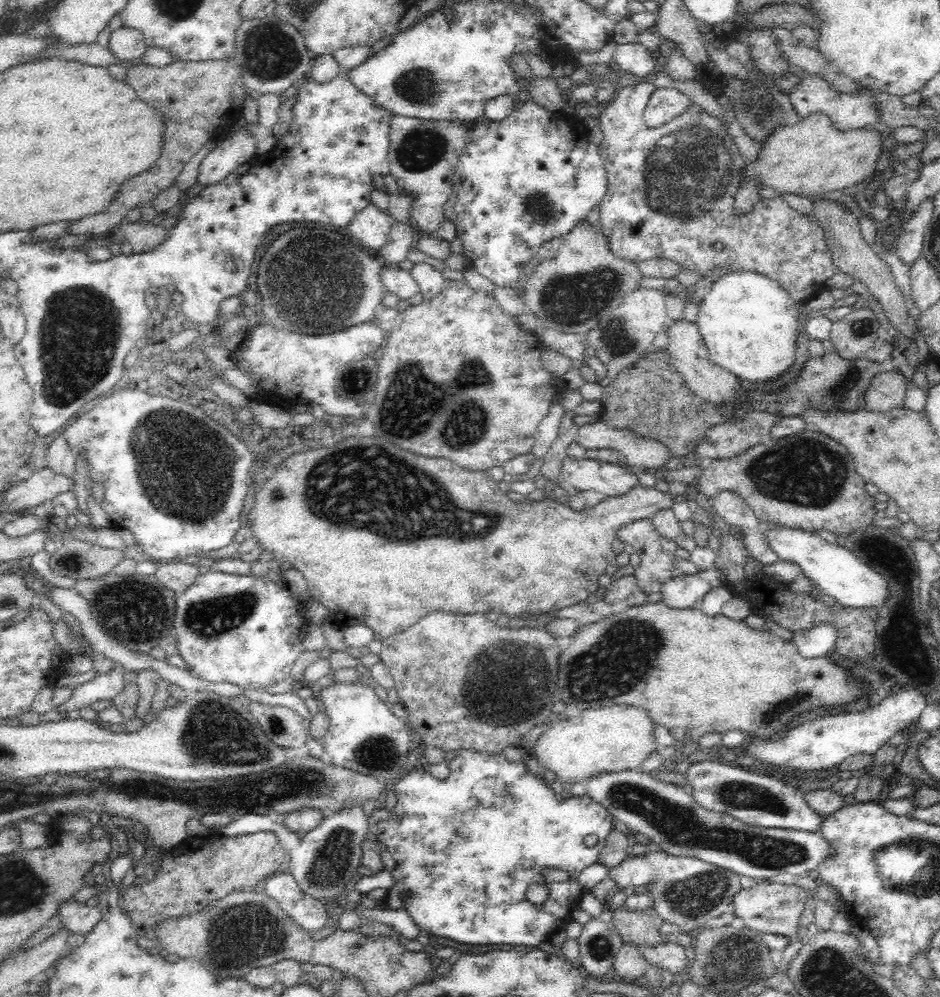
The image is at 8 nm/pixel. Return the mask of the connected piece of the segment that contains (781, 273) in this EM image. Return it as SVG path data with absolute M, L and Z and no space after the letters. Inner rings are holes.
M652 80L616 88L611 97L606 97L608 99L608 105L600 108L600 129L602 129L604 139L599 146L599 150L603 159L604 168L606 168L606 173L608 174L608 194L603 196L599 204L600 218L598 226L600 226L600 231L602 231L602 233L606 235L606 239L608 239L610 251L617 258L628 260L629 262L646 262L646 260L651 260L652 258L666 259L672 261L672 263L676 263L678 267L682 267L681 270L696 270L696 272L700 272L700 279L704 278L704 276L708 276L714 268L718 268L719 266L728 268L728 271L751 270L752 272L763 274L776 281L789 294L792 300L799 303L812 299L825 290L826 280L832 278L834 274L838 274L839 272L838 268L833 264L830 250L824 240L824 231L822 227L820 227L818 219L814 215L798 214L798 212L792 209L787 202L784 202L781 197L770 197L768 195L754 205L750 212L742 213L741 215L736 213L736 209L734 209L734 198L743 184L743 173L745 172L744 166L746 166L746 161L740 156L739 150L736 144L734 144L733 136L728 133L727 124L721 124L718 118L710 116L707 111L695 104L684 111L684 114L676 116L674 120L666 123L664 126L660 126L660 128L649 128L644 121L644 110L646 110L650 95L655 89L656 87L652 83ZM714 242L720 242L720 244L722 244L722 250L714 250Z

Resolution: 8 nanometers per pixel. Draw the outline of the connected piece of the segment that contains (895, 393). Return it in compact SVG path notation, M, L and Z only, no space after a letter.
M884 368L874 376L865 391L865 409L885 413L903 406L908 384L902 373L893 368Z

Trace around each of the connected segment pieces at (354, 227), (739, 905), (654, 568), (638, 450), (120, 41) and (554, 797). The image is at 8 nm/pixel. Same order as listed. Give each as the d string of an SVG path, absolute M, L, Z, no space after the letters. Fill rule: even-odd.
M371 203L352 218L347 227L354 240L358 240L362 246L379 252L380 248L386 245L393 225L388 214Z
M776 882L752 885L752 888L741 889L738 894L734 895L731 911L737 918L742 918L744 926L758 930L758 932L772 932L772 934L784 934L789 938L795 938L799 928L799 918L804 910L809 890L800 888L796 885L778 884Z
M642 519L625 524L618 530L616 538L625 545L634 547L635 553L641 558L636 571L638 589L647 595L659 592L675 568L677 544L662 536L652 519Z
M602 421L579 426L575 442L588 450L617 450L627 458L627 467L632 470L662 468L671 457L663 440L638 437L632 431L609 427Z
M119 27L111 32L109 38L110 52L123 64L139 61L147 47L144 35L135 28Z
M460 750L456 753L455 757L447 762L450 768L450 772L448 774L447 778L444 778L443 780L436 779L433 777L424 767L422 768L416 768L416 765L412 765L407 773L400 777L398 780L390 783L393 789L394 794L396 795L397 804L392 808L392 810L375 810L374 814L370 814L370 816L367 816L367 823L369 826L369 832L374 836L374 839L379 844L379 853L384 865L384 871L389 872L392 875L392 878L394 879L394 886L390 888L388 891L388 894L386 896L386 903L387 908L404 908L404 910L408 911L408 914L412 917L412 920L414 921L414 924L418 928L420 928L422 931L428 931L434 934L434 936L439 936L440 938L447 938L448 940L454 940L454 942L460 942L460 944L512 944L512 946L532 946L532 947L547 947L548 941L551 938L551 936L556 933L558 930L564 929L564 927L572 920L571 918L571 912L575 907L578 907L578 902L581 898L581 896L584 894L584 891L578 885L578 879L577 876L580 874L581 870L584 870L587 866L590 866L591 864L594 864L598 862L598 856L600 854L600 851L604 848L606 838L608 834L610 834L610 830L613 830L614 827L612 825L612 820L615 820L616 818L613 817L607 810L606 807L603 807L600 803L596 802L590 795L583 795L583 796L574 796L572 795L568 799L562 799L558 796L558 794L554 793L554 790L549 788L549 783L545 782L544 779L535 776L533 773L530 773L528 769L526 769L526 763L525 761L518 762L518 763L512 763L509 762L506 757L504 757L503 754L490 754L490 753L480 753L480 751L474 751L474 750ZM546 867L555 867L560 870L564 870L564 872L568 872L570 876L570 880L566 880L566 882L548 882L545 881L544 877L542 876L542 869ZM530 884L542 884L542 886L546 886L546 889L548 889L548 898L546 899L546 902L541 905L532 905L532 903L528 902L528 899L526 899L526 890L528 890L528 886ZM403 891L411 891L412 894L409 894L409 898L404 899L400 895Z

